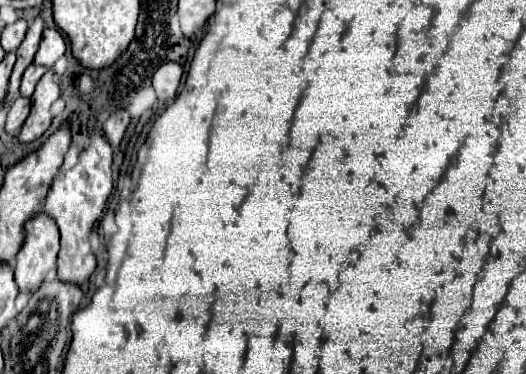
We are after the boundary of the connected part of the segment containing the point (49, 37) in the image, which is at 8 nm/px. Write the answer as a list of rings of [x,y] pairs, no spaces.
[[[45,28],[39,50],[35,54],[35,64],[51,68],[65,54],[65,50],[67,50],[65,36],[55,28]]]

